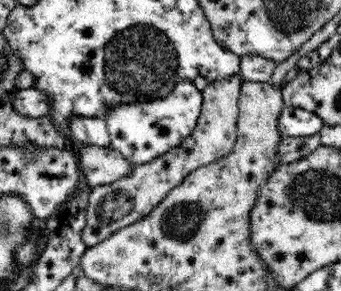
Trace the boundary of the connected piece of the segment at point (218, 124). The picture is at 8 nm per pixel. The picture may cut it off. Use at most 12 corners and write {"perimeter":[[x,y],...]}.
{"perimeter":[[241,75],[208,82],[179,147],[92,188],[87,248],[233,151]]}

